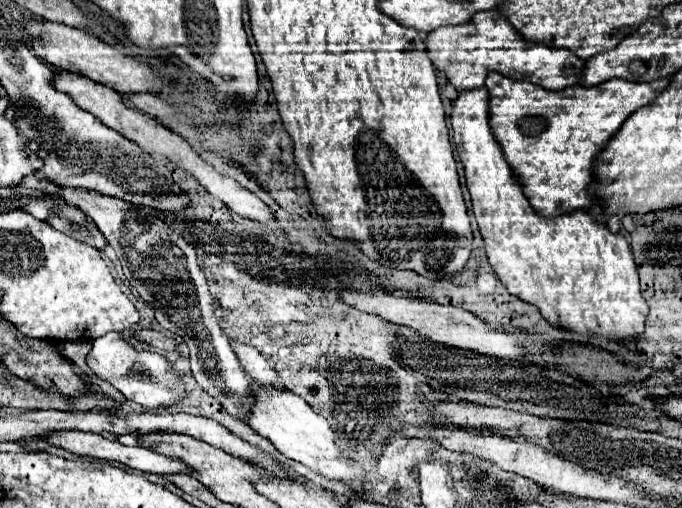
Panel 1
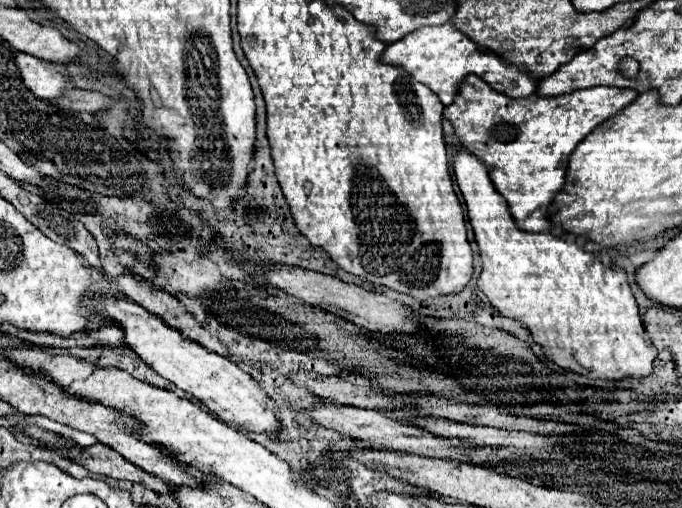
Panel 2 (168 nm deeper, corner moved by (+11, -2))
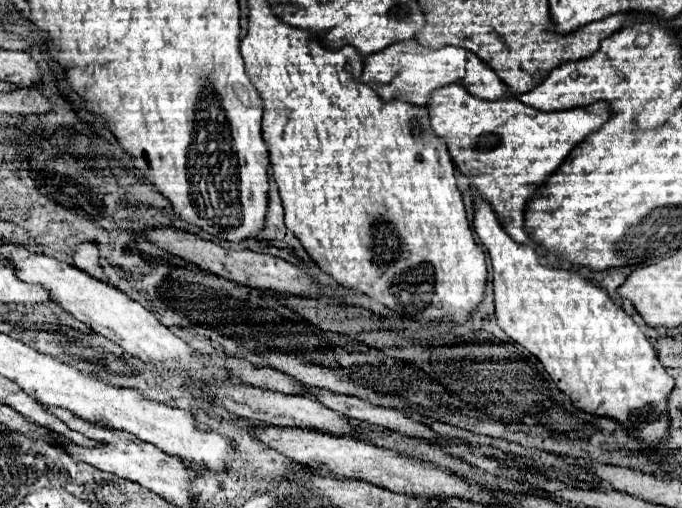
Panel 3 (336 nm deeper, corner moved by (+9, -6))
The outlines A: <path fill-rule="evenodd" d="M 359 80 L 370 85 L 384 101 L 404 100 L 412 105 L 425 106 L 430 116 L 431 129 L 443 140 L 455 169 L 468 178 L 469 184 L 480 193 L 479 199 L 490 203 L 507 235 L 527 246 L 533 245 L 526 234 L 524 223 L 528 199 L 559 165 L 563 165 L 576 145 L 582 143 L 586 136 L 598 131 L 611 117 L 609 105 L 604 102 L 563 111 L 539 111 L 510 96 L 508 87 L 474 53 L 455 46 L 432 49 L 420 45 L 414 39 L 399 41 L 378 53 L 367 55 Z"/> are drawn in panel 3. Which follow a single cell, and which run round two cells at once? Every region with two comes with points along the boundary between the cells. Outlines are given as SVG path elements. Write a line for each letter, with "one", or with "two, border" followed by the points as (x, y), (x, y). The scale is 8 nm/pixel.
A: two, border (511, 96), (478, 98), (463, 86), (451, 83), (439, 86), (429, 96), (426, 105)

